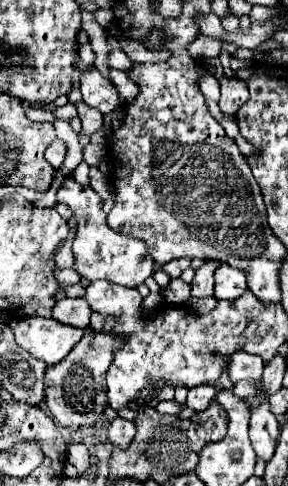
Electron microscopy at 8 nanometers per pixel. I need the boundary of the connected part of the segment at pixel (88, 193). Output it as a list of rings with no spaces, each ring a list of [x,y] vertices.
[[[65,178],[65,182],[57,190],[57,202],[67,204],[77,220],[77,236],[73,240],[73,254],[75,254],[73,268],[79,272],[81,278],[87,278],[89,282],[109,280],[125,288],[137,288],[149,276],[153,276],[155,262],[149,254],[147,242],[111,230],[107,224],[107,214],[103,212],[103,200],[91,186],[81,186],[73,178]]]

